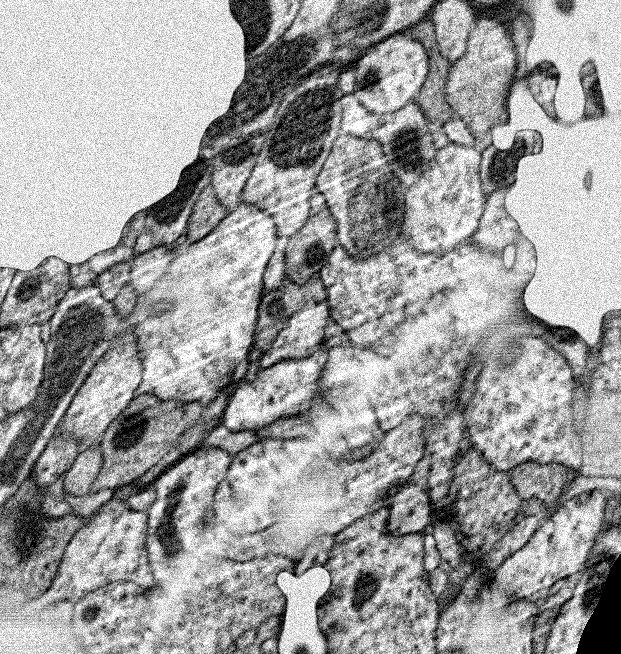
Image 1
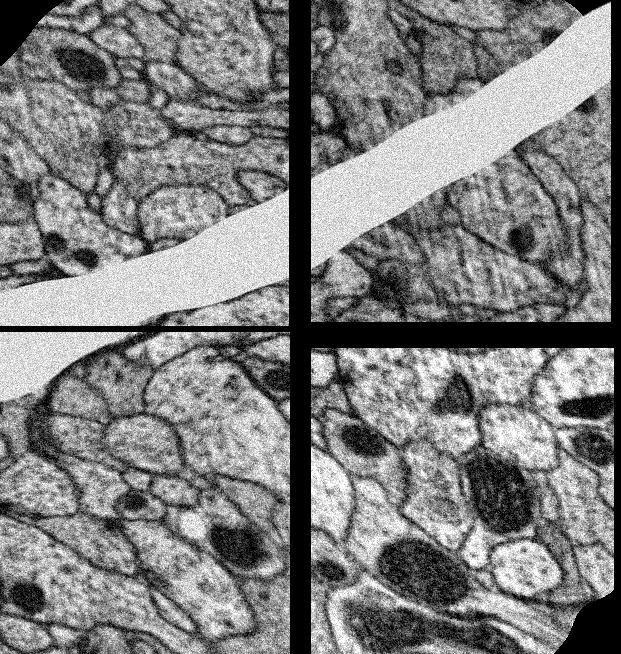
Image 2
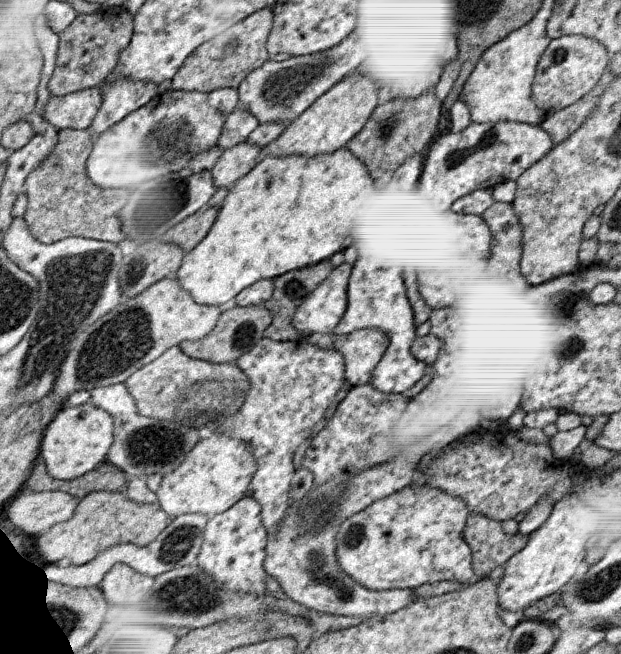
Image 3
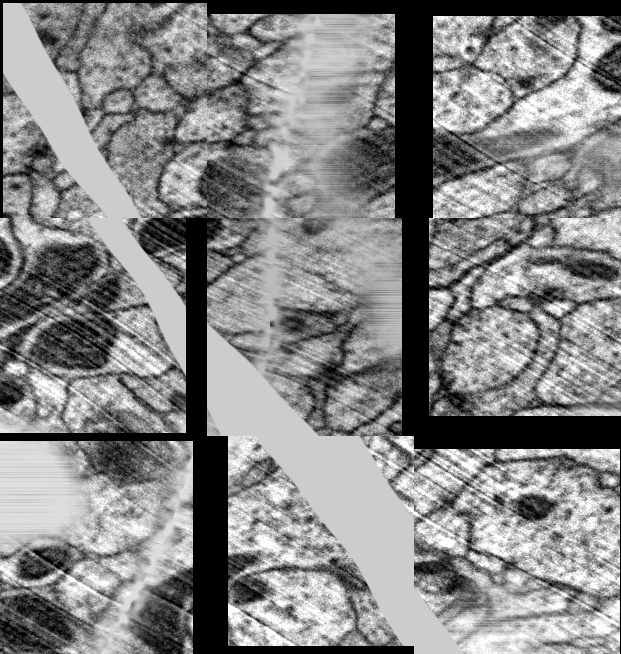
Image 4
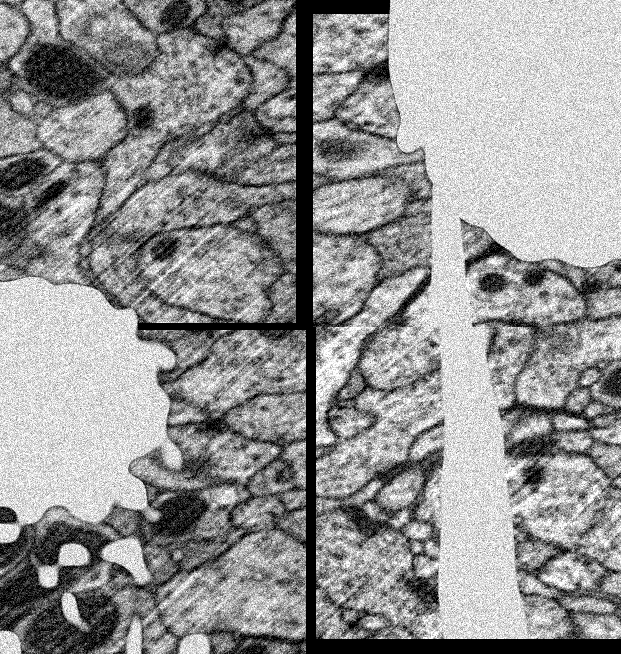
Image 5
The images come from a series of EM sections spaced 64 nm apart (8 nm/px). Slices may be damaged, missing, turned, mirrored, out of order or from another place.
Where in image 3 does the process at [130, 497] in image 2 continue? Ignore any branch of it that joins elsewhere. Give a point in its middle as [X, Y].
[240, 124]

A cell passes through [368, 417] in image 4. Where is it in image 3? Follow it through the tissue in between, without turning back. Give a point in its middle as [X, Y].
[361, 351]

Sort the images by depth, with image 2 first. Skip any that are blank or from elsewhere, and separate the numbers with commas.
2, 5, 3, 1, 4

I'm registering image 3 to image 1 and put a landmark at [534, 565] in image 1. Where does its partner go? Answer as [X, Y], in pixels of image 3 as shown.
[571, 520]

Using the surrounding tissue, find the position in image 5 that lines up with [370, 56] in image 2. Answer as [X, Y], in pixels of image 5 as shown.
[372, 578]

